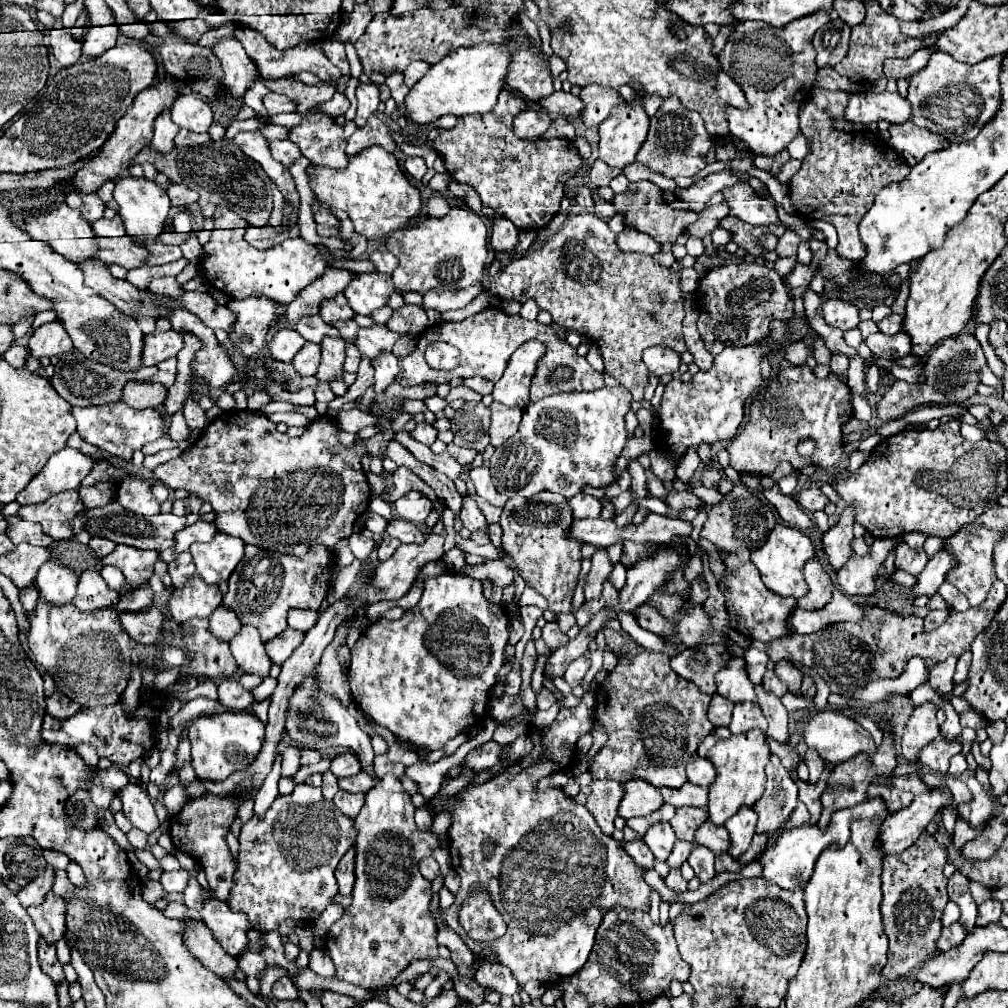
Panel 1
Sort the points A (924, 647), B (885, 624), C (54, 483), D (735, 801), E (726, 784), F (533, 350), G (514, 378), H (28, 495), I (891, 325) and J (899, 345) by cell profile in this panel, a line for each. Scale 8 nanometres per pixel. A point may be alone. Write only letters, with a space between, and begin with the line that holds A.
A B
C H
D E
F G
I
J

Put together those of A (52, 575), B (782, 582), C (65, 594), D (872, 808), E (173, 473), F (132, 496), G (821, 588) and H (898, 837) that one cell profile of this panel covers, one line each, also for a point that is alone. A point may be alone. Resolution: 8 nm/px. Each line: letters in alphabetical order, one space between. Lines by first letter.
A C
B
D
E
F
G
H

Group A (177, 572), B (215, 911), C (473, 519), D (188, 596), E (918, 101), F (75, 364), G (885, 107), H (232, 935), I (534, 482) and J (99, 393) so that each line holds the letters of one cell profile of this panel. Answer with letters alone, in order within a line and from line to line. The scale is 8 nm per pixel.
A
B H
C
D
E
F J
G
I

